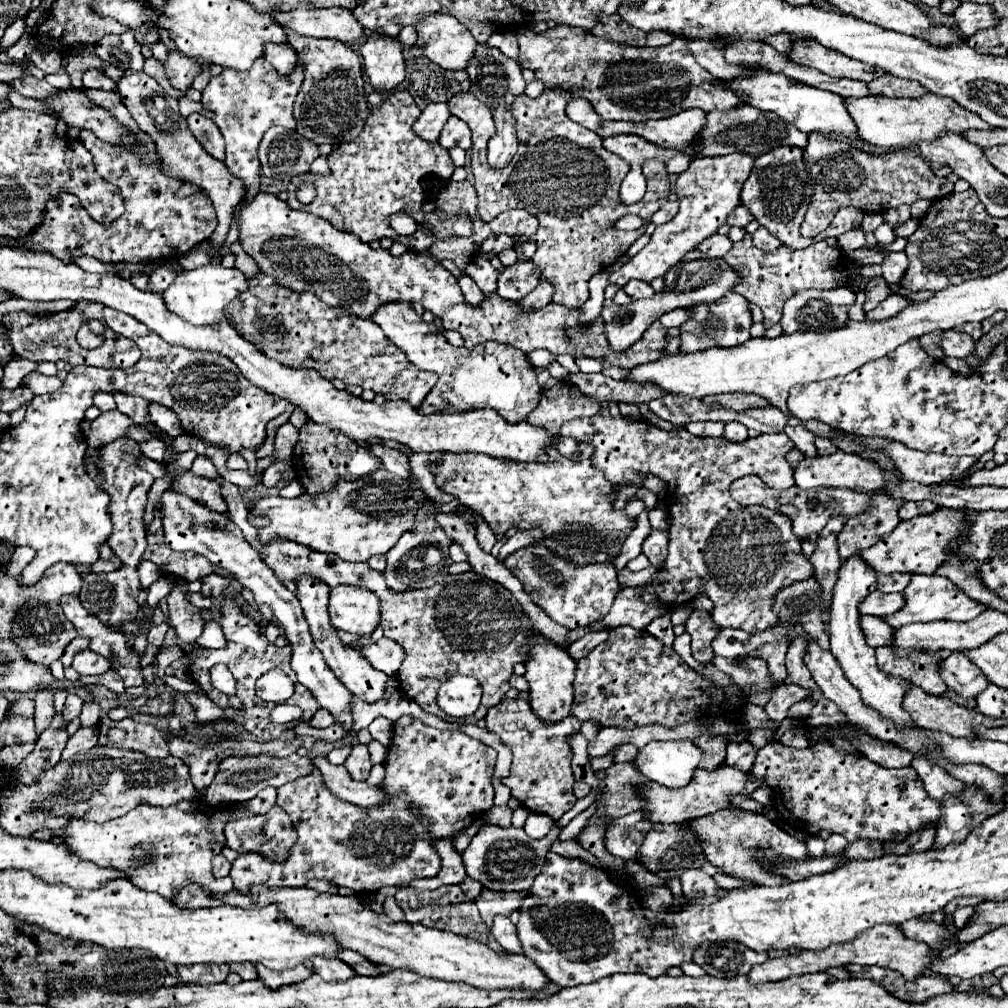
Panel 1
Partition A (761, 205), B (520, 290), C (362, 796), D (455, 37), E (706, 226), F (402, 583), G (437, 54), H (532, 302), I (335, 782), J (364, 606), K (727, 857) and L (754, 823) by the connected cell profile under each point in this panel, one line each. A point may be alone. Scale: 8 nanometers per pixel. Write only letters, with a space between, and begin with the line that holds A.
A
B
C I
D G
E
F
H
J
K L

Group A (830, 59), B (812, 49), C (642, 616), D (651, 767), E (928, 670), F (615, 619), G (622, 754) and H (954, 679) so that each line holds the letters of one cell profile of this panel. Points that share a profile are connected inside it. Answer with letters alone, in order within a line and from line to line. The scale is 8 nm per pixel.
A B
C F
D
E
G
H

